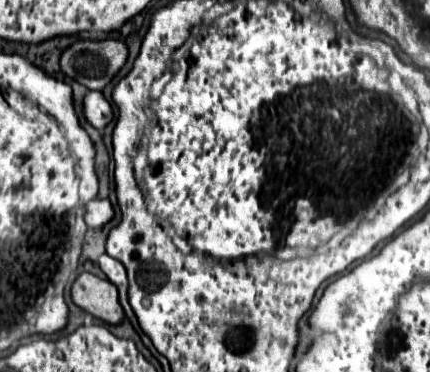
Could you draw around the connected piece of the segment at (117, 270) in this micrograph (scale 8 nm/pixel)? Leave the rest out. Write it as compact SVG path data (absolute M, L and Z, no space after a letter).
M101 255L99 257L99 267L101 271L107 275L107 279L121 291L121 301L125 301L125 291L127 291L127 275L125 275L125 267L121 261L109 257L109 255Z

